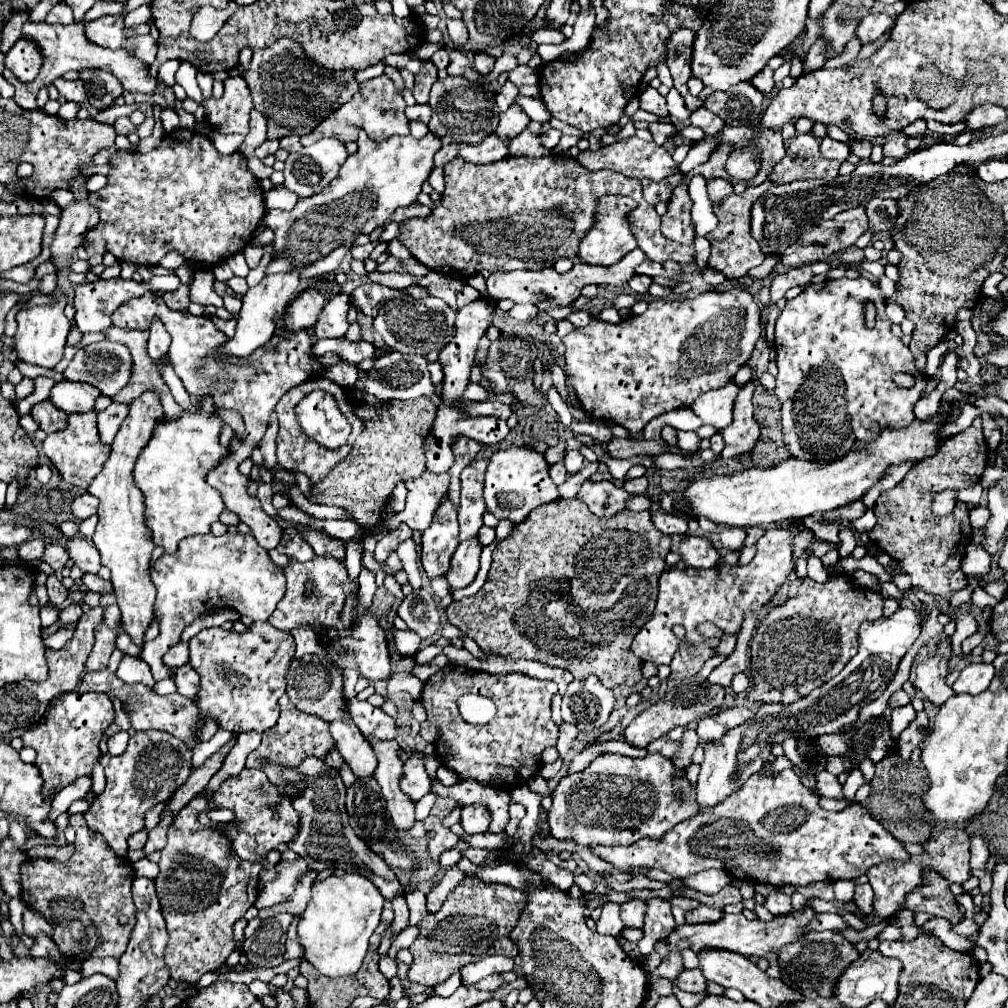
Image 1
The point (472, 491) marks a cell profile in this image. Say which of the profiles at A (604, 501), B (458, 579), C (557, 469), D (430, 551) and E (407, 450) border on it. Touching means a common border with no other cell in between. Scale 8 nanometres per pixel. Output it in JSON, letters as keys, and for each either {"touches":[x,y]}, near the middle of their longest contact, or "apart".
{"A":"apart","B":{"touches":[469,538]},"C":"apart","D":{"touches":[458,525]},"E":"apart"}

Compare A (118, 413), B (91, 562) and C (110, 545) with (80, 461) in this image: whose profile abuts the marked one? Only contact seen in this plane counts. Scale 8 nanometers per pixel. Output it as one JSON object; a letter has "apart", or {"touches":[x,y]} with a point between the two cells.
{"A":{"touches":[97,432]},"B":"apart","C":{"touches":[102,467]}}

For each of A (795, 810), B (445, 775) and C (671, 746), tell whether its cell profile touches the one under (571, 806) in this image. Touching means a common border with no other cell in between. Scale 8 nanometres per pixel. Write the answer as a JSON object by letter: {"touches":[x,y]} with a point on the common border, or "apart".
{"A":{"touches":[645,837]},"B":"apart","C":{"touches":[660,753]}}

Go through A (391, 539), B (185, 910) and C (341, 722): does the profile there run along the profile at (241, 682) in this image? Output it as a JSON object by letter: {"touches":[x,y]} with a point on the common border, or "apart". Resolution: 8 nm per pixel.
{"A":"apart","B":{"touches":[249,731]},"C":{"touches":[285,675]}}

